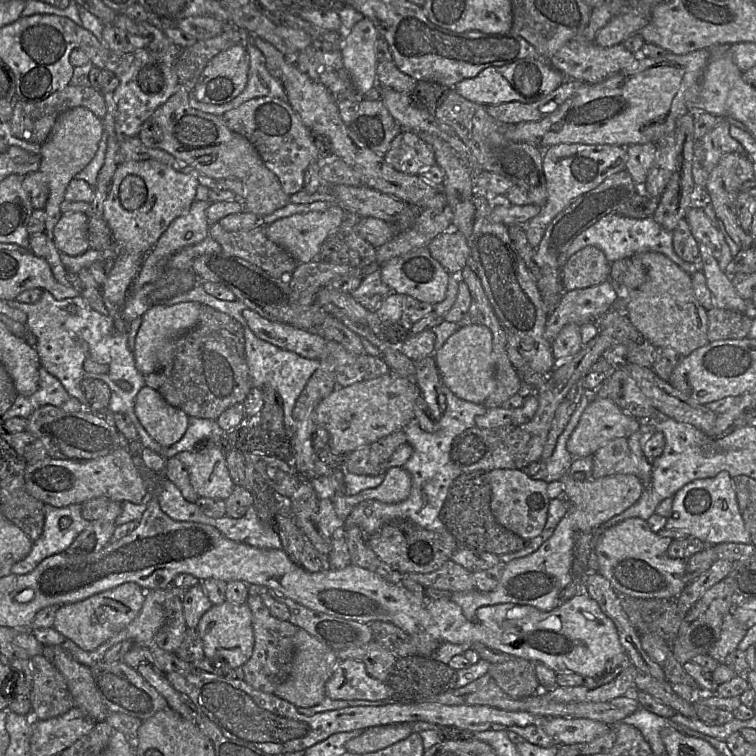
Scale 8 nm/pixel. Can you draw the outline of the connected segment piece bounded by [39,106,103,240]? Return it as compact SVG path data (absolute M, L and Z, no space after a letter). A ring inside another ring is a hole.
M86 107L71 108L57 118L48 139L41 144L39 171L48 182L49 195L44 207L46 214L45 234L54 240L54 227L63 215L62 204L70 181L94 158L103 134L102 119Z

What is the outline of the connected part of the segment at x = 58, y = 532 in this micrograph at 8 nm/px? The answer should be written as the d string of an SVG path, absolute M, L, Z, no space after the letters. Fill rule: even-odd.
M71 504L66 507L44 505L45 522L41 536L32 543L30 553L12 567L12 573L24 575L32 572L45 558L65 552L76 537L88 528L90 521L83 518L81 504ZM68 517L72 524L67 529L61 529L60 519Z

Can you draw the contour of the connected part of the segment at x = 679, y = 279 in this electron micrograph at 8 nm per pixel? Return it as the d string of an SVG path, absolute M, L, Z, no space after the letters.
M659 252L637 254L628 260L623 290L629 290L626 315L642 338L656 348L674 349L682 358L709 343L708 311L694 294L691 275Z

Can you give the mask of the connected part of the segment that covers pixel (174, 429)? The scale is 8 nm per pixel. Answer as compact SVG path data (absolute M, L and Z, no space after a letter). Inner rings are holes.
M144 386L136 396L135 413L151 438L164 447L177 443L188 427L189 416L181 409L170 405L159 392L148 386Z

